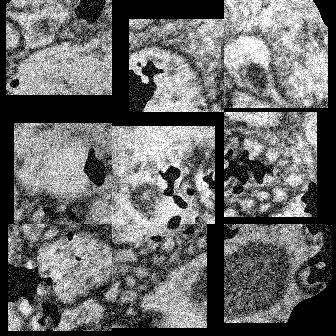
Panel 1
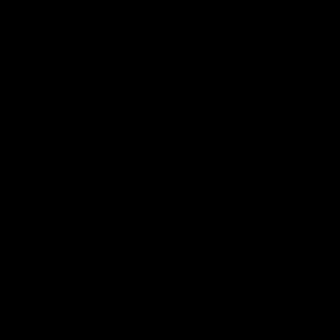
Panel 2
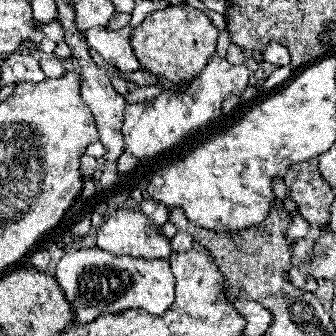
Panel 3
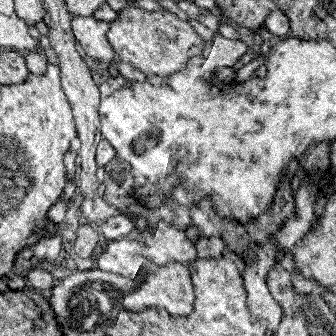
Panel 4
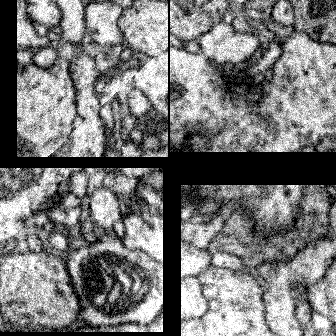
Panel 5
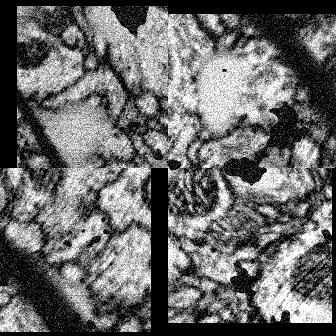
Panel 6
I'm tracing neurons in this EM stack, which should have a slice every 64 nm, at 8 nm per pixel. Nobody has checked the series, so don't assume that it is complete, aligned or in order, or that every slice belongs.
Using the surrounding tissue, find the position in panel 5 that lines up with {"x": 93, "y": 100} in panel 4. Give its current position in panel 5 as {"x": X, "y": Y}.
{"x": 98, "y": 83}

